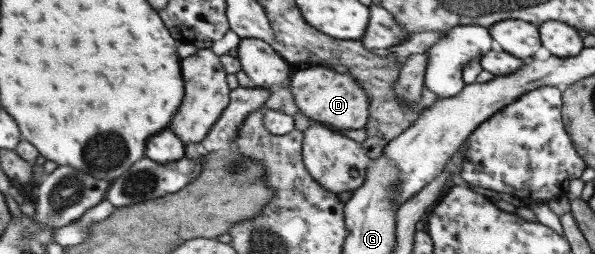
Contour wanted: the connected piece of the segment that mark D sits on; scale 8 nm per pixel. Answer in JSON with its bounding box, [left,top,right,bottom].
[289,65,369,129]

